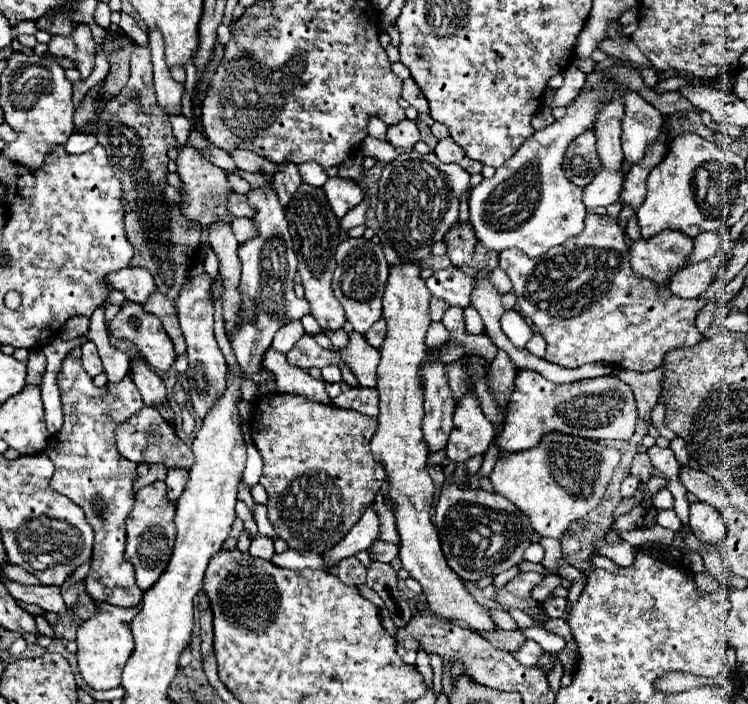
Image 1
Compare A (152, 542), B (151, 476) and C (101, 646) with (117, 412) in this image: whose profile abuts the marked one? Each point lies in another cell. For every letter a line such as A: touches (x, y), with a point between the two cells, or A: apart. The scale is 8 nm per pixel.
A: touches (125, 547)
B: touches (134, 479)
C: touches (112, 604)

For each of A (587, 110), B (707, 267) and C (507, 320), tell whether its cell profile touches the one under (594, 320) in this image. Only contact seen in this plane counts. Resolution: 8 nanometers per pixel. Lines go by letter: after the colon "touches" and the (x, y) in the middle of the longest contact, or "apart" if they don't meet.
A: touches (551, 247)
B: touches (681, 297)
C: touches (519, 312)

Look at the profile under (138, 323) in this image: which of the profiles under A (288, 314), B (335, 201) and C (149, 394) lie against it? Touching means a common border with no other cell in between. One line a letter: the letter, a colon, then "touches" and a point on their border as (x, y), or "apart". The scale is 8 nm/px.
A: apart
B: apart
C: touches (147, 363)

